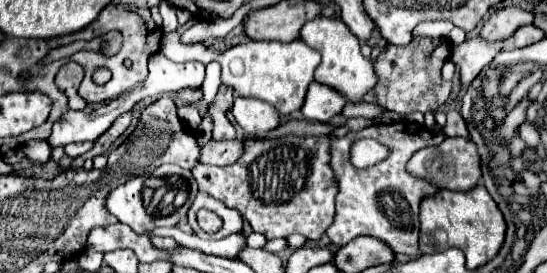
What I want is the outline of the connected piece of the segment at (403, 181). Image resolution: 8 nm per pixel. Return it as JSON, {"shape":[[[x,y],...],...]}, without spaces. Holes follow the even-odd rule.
{"shape":[[[398,121],[392,125],[370,125],[366,129],[360,131],[350,131],[340,139],[334,139],[330,143],[330,165],[332,171],[336,173],[336,187],[338,187],[338,195],[336,195],[336,217],[334,223],[328,227],[326,235],[330,239],[330,243],[334,243],[336,247],[344,247],[346,243],[350,243],[352,239],[360,237],[360,235],[370,235],[376,237],[384,243],[388,243],[396,253],[402,255],[410,255],[410,257],[420,257],[418,251],[418,207],[424,195],[432,195],[438,191],[438,187],[434,187],[432,183],[424,181],[424,179],[416,179],[412,175],[408,175],[406,171],[406,163],[412,157],[412,153],[416,153],[420,147],[432,147],[432,145],[440,145],[446,135],[444,133],[432,133],[426,127],[416,127],[416,131],[412,131],[414,125],[410,125],[408,121]],[[362,137],[372,137],[380,143],[384,143],[386,147],[390,147],[390,157],[392,161],[384,159],[382,163],[378,163],[372,169],[364,169],[364,171],[356,171],[350,161],[350,145]]]}

